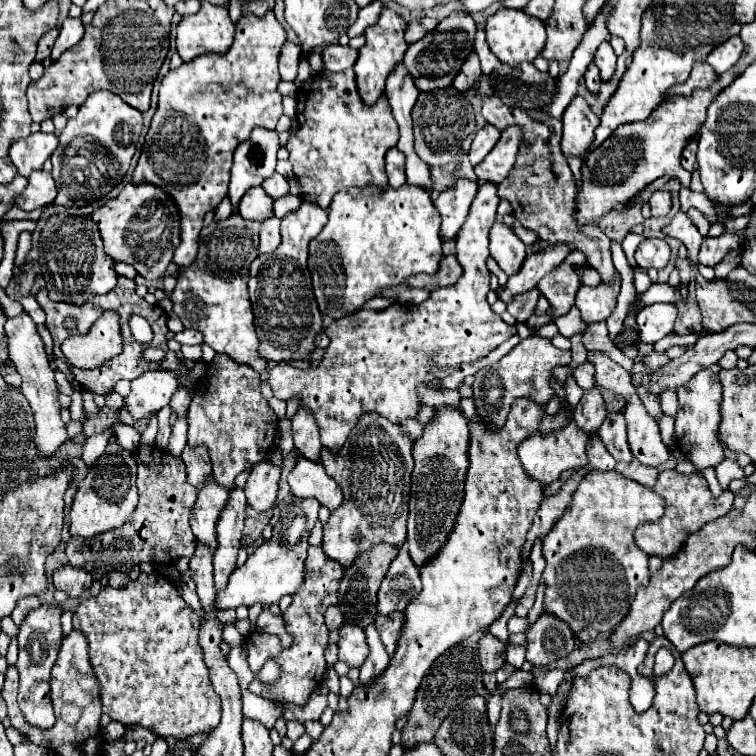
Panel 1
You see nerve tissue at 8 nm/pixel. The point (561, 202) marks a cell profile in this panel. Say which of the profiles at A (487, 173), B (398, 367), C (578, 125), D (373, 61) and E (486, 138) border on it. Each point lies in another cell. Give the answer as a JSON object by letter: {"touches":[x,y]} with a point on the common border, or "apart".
{"A":{"touches":[516,152]},"B":{"touches":[497,193]},"C":{"touches":[561,137]},"D":"apart","E":{"touches":[495,126]}}

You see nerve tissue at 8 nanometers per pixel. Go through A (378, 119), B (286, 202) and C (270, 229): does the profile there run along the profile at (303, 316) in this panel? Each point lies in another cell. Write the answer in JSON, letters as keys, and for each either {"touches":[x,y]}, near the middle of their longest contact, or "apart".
{"A":{"touches":[315,204]},"B":{"touches":[293,211]},"C":{"touches":[280,239]}}

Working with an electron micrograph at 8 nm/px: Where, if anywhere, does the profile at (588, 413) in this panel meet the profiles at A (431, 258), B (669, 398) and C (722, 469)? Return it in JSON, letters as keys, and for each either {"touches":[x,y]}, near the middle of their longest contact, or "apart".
{"A":"apart","B":"apart","C":"apart"}

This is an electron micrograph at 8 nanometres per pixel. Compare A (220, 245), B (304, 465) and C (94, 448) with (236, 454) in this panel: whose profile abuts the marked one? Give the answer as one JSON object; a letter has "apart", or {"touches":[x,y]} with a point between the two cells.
{"A":{"touches":[240,362]},"B":"apart","C":"apart"}

